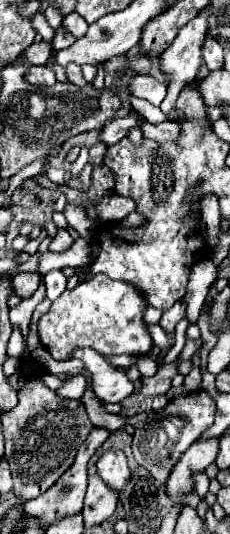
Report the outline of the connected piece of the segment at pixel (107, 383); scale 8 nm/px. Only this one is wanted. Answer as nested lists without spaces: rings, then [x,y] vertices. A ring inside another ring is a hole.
[[[78,349],[74,353],[76,353],[74,357],[80,359],[84,363],[84,367],[92,373],[94,393],[102,401],[120,403],[124,397],[128,397],[134,391],[134,381],[130,381],[126,373],[112,367],[94,349]]]

